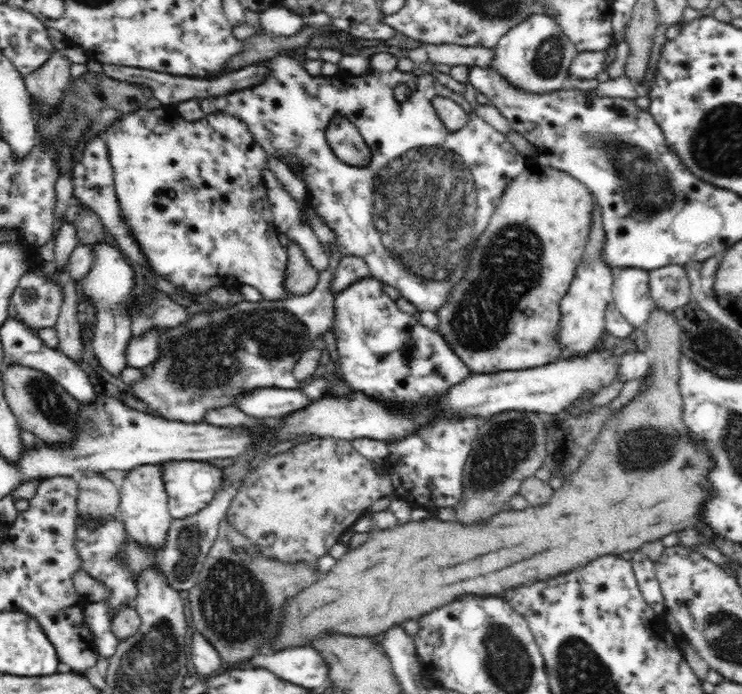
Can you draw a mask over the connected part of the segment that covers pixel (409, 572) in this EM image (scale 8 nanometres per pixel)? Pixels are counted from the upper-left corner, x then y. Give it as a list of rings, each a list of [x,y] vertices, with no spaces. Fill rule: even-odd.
[[[655,308],[646,322],[645,337],[648,341],[649,347],[654,350],[654,363],[651,365],[652,374],[650,374],[650,388],[641,392],[641,396],[635,396],[623,408],[615,411],[611,417],[609,424],[604,424],[598,438],[592,442],[589,447],[588,454],[586,454],[583,462],[578,470],[574,471],[572,475],[563,479],[564,484],[560,490],[556,490],[552,494],[552,500],[540,508],[528,508],[528,510],[512,510],[512,512],[500,512],[494,518],[490,518],[488,522],[482,524],[460,524],[460,522],[442,522],[442,520],[434,520],[434,515],[431,518],[423,519],[420,522],[406,522],[406,524],[399,524],[386,530],[378,530],[372,532],[367,542],[358,546],[356,549],[349,549],[347,554],[337,560],[337,564],[333,566],[318,582],[314,582],[314,586],[308,586],[306,590],[302,590],[298,594],[298,598],[292,598],[288,608],[286,608],[286,622],[282,626],[280,636],[272,642],[272,650],[276,652],[278,648],[288,648],[288,646],[304,646],[308,640],[316,638],[320,632],[338,633],[342,635],[350,635],[351,637],[373,637],[376,634],[386,632],[393,626],[400,625],[404,621],[410,619],[419,619],[422,615],[428,614],[430,611],[440,608],[448,602],[456,601],[465,595],[475,596],[494,596],[502,590],[506,591],[521,585],[527,585],[537,582],[540,579],[549,579],[560,573],[567,573],[579,567],[585,566],[587,563],[594,561],[596,558],[610,554],[621,554],[623,552],[630,552],[630,550],[638,550],[644,542],[650,540],[658,540],[666,534],[690,528],[694,524],[698,524],[700,520],[700,506],[706,500],[706,474],[713,467],[713,462],[710,462],[707,452],[700,452],[700,448],[696,448],[695,442],[689,437],[689,430],[683,421],[683,406],[681,392],[679,391],[679,366],[678,358],[680,358],[680,326],[676,323],[675,316],[672,312],[666,312]]]

